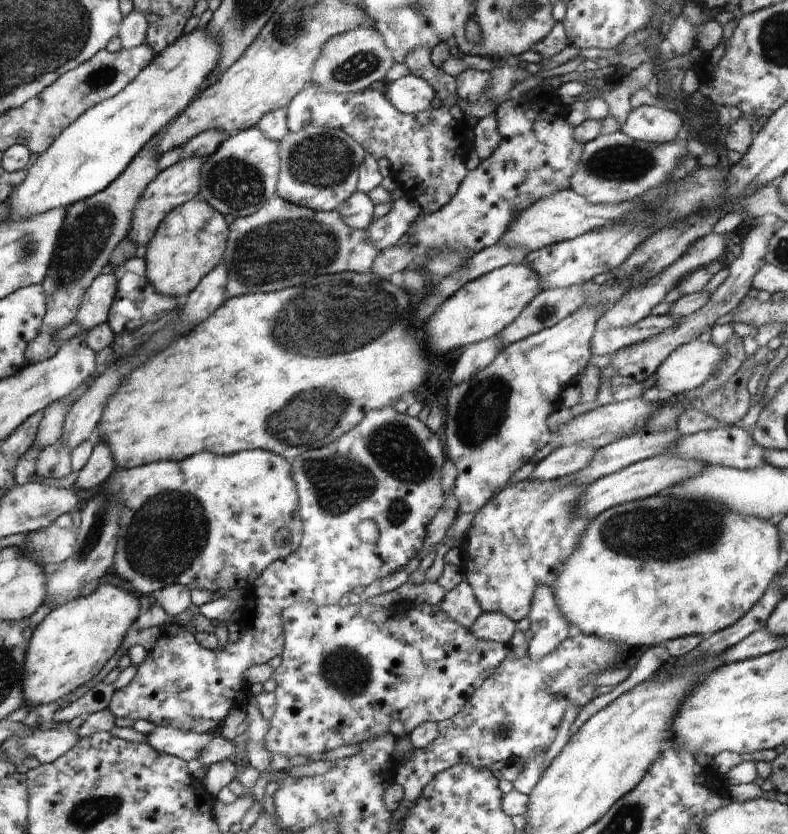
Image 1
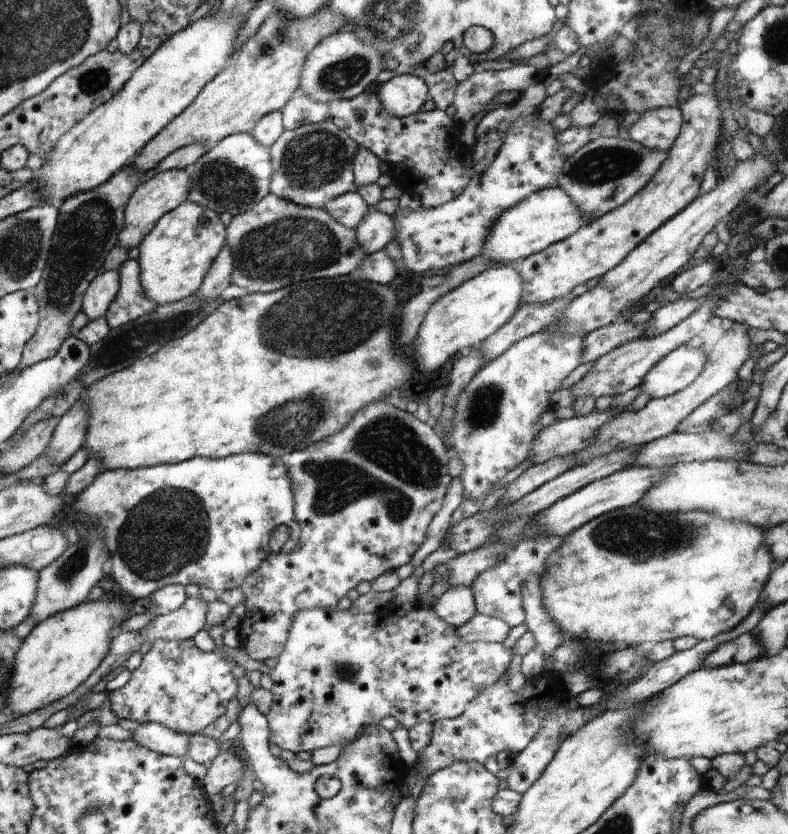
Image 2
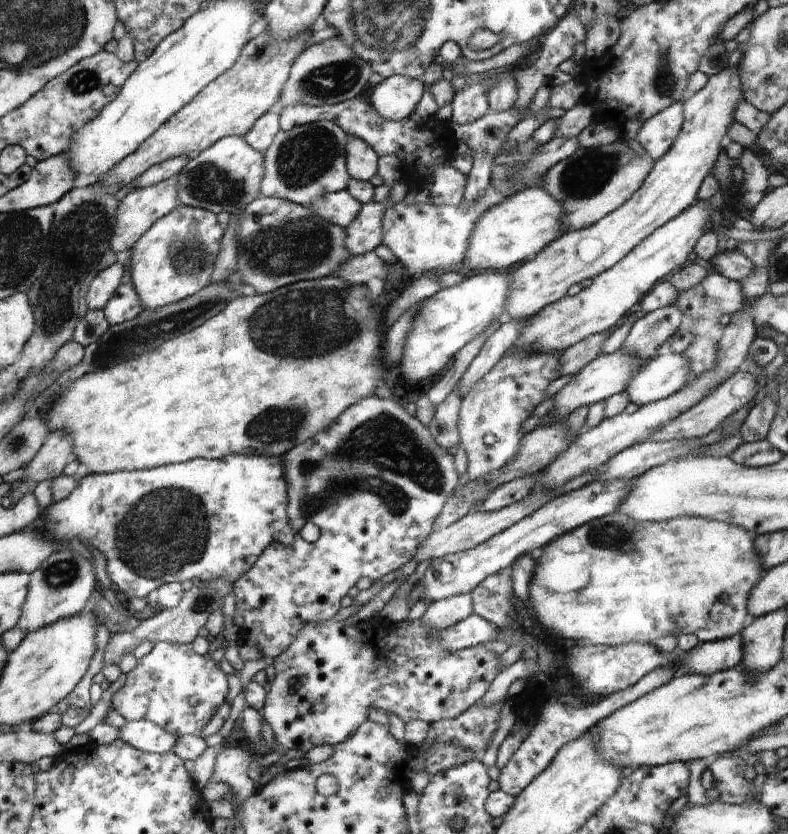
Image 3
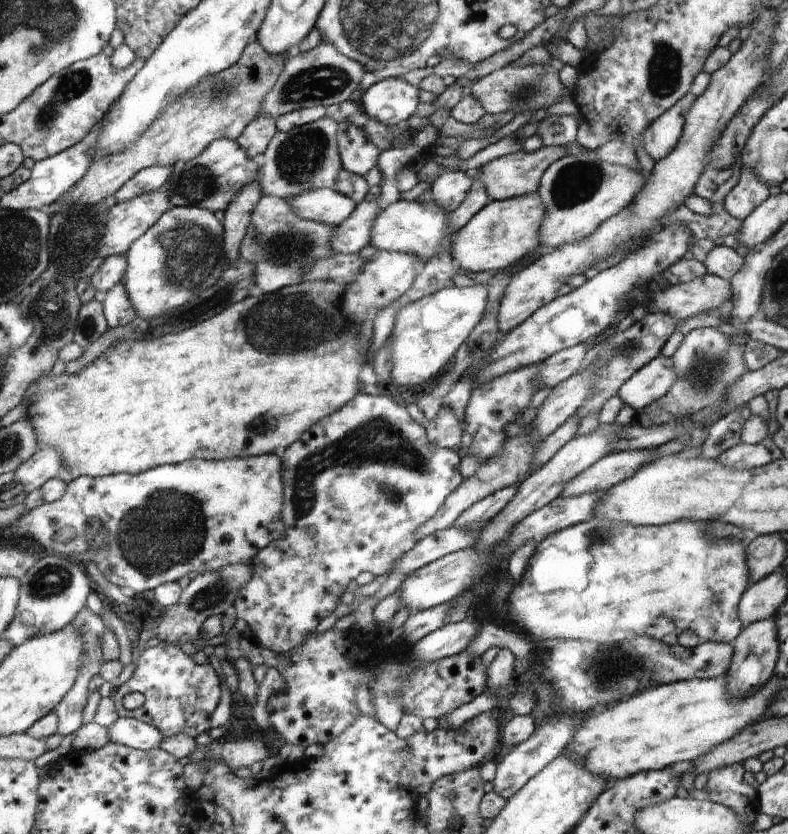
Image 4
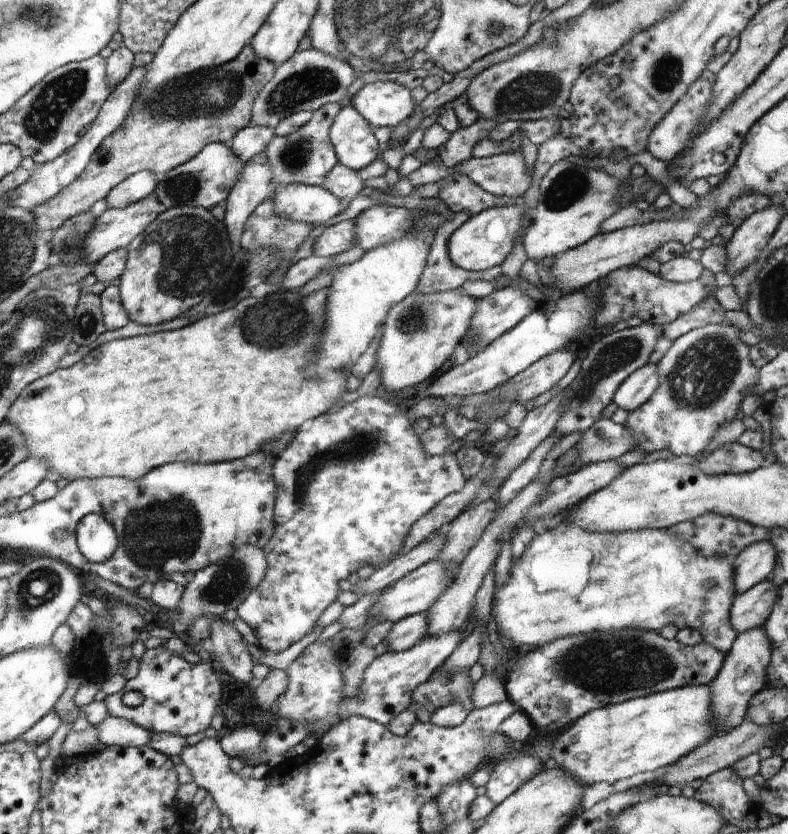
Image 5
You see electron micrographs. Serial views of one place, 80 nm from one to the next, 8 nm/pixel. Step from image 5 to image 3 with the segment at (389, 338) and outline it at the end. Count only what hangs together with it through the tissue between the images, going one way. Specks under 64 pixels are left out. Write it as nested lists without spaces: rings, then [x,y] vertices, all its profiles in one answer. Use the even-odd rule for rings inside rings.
[[[482,272],[424,299],[413,312],[412,326],[402,349],[400,372],[404,374],[404,380],[420,382],[438,374],[450,356],[488,328],[493,320],[504,321],[510,280],[511,276],[505,272]]]

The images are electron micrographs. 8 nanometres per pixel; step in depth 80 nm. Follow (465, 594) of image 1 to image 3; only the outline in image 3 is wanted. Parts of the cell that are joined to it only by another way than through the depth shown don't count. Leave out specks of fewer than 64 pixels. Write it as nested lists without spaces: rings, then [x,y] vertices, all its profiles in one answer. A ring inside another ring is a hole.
[[[456,595],[430,603],[419,618],[431,629],[443,631],[445,628],[464,620],[473,612],[470,595]]]

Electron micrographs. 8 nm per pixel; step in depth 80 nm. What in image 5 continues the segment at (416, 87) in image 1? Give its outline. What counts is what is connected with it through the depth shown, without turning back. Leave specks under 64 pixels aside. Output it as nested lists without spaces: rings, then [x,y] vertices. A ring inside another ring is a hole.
[[[392,81],[366,83],[349,103],[373,129],[380,126],[393,128],[414,114],[412,92]]]

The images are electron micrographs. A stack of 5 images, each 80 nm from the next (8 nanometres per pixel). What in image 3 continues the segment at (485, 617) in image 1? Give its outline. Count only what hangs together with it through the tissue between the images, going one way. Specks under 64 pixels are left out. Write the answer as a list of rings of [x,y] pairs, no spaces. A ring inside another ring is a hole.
[[[472,612],[464,620],[442,631],[443,648],[448,651],[459,651],[483,645],[485,642],[495,640],[498,629],[500,628],[495,624]]]

